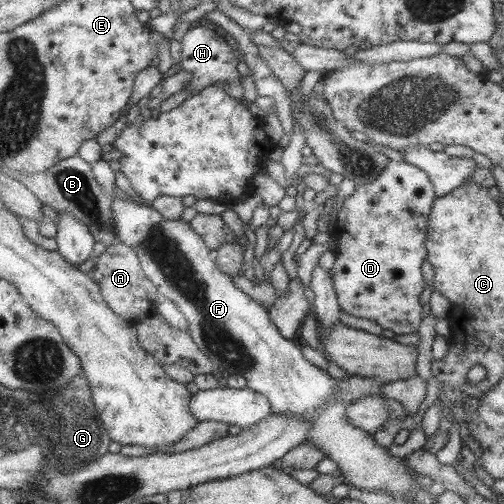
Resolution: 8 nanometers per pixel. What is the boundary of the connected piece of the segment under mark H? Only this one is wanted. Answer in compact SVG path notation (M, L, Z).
M198 25L185 32L180 42L180 49L181 56L179 65L181 69L191 74L190 82L183 87L183 89L189 88L189 94L197 93L202 88L211 86L211 84L223 84L223 86L225 86L225 92L227 92L231 98L238 100L242 98L243 89L240 83L241 76L236 69L238 60L224 39L221 39L213 31Z

